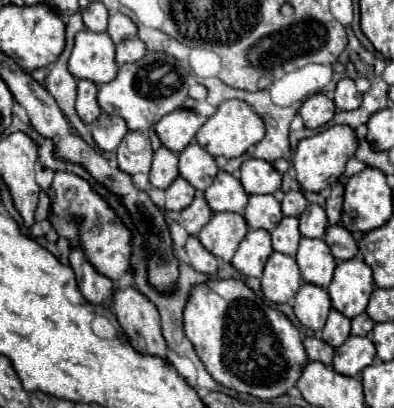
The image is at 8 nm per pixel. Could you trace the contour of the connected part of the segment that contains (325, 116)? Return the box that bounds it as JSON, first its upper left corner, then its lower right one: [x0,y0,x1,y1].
[299,93,335,129]

